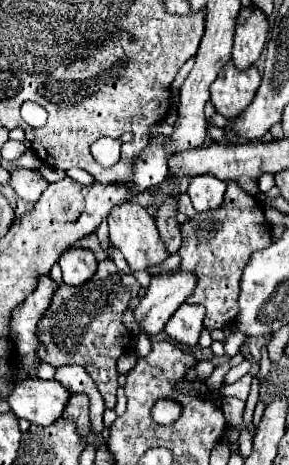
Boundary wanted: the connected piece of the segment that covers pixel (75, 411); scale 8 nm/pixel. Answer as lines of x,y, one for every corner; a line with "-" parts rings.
71,393
69,407
65,407
65,419
73,419
77,425
77,433
83,441
87,441
87,435
91,431
89,423
89,399
85,393

